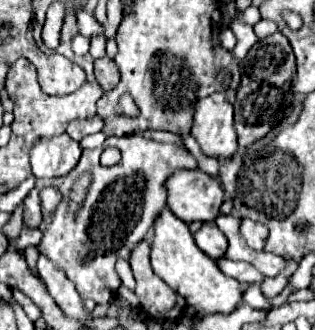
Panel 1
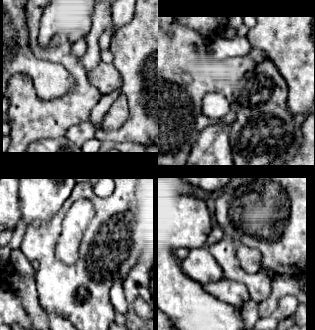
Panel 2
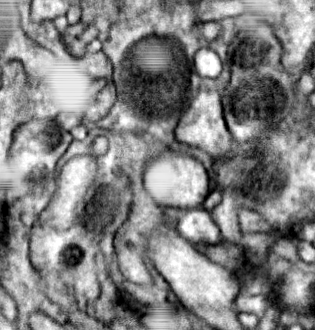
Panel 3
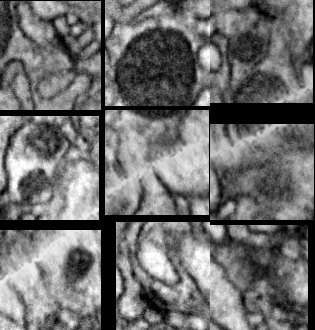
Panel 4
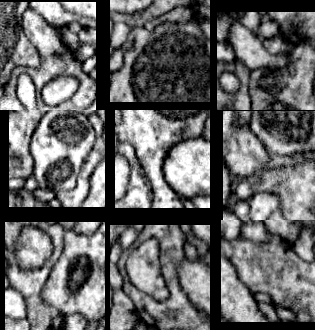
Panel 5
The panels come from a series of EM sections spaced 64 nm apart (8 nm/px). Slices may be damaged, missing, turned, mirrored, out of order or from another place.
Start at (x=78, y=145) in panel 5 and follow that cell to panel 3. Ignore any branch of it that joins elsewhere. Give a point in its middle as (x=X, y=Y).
(x=37, y=146)

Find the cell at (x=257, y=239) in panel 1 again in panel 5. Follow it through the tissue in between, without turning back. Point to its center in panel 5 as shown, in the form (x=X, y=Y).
(x=277, y=222)

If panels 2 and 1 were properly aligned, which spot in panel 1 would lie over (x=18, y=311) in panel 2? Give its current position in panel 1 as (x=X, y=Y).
(x=20, y=274)

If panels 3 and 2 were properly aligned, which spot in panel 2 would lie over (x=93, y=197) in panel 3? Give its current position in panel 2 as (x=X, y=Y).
(x=99, y=238)

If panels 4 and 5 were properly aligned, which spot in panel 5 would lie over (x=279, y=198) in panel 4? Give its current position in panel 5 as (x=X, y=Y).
(x=290, y=200)

